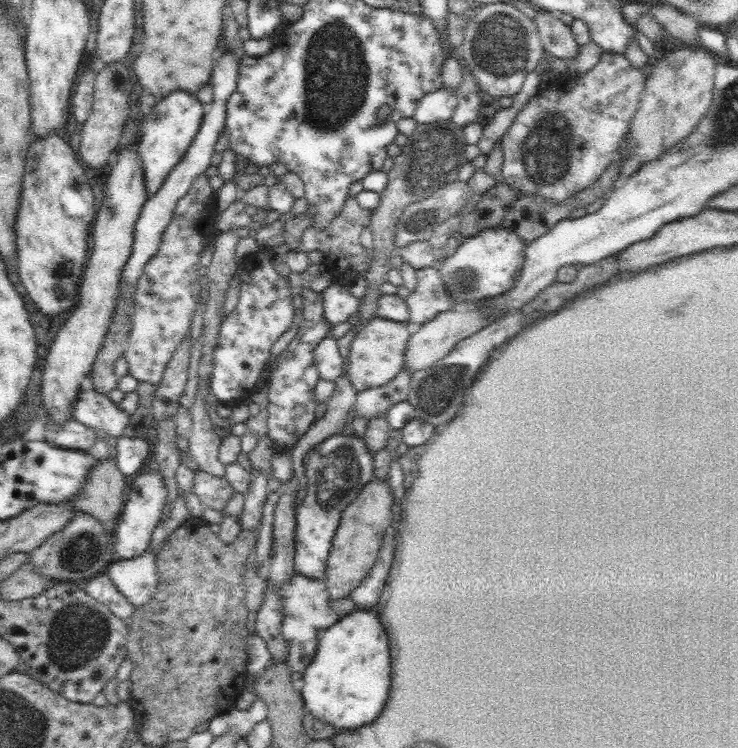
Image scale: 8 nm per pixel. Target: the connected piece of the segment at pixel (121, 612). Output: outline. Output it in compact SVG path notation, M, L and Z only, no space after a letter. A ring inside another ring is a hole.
M106 574L95 575L89 581L83 583L86 592L92 598L102 602L110 610L120 617L126 624L132 622L132 613L135 607L132 603L112 584L112 579Z

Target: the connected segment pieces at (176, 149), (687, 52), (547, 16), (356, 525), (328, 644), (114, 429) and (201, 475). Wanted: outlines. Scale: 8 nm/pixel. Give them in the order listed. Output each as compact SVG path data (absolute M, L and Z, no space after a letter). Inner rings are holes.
M185 90L172 92L162 102L156 100L155 106L150 113L145 113L142 118L142 129L138 142L138 156L142 160L144 170L144 182L148 197L154 196L162 183L166 180L168 173L176 166L200 130L206 107L195 94L188 94Z
M687 45L681 50L671 51L668 49L661 60L652 62L647 72L646 88L641 96L640 105L634 111L632 121L630 121L630 131L618 150L618 152L622 150L620 175L624 174L630 177L632 174L636 174L642 166L646 166L646 162L661 158L664 150L674 148L680 142L684 142L688 138L688 134L692 134L694 128L700 124L700 120L706 116L713 100L714 73L717 65L715 57L710 53L704 47Z
M540 9L538 11L535 23L538 26L544 50L553 57L559 56L565 60L577 56L579 44L576 42L571 28L564 24L559 14Z
M373 479L362 488L360 494L344 509L334 535L324 578L328 594L330 594L332 600L349 598L352 590L362 582L362 579L374 565L382 546L384 533L394 520L393 504L394 492L392 492L390 484L386 480L382 482L382 480Z
M375 608L354 609L330 628L322 630L316 654L303 672L302 680L300 691L305 710L310 710L319 722L334 726L336 732L373 723L384 709L390 688L390 647L386 629L380 622Z
M90 390L90 392L79 392L74 403L72 419L118 438L124 434L130 415L108 399L107 395Z
M200 468L194 475L194 494L202 500L205 506L214 510L222 510L235 492L225 477L218 478L202 471Z

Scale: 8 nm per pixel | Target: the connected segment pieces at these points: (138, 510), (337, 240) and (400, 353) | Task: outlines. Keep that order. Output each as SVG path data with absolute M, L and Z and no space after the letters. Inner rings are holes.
M161 472L143 473L134 478L134 482L127 492L127 500L123 512L117 522L117 528L110 536L110 545L115 560L131 559L142 555L152 540L152 535L157 525L161 522L160 517L166 506L166 484Z
M348 197L345 200L342 214L334 218L326 228L316 228L316 226L309 226L304 230L299 250L308 254L312 251L320 251L324 256L330 256L330 270L334 274L348 274L354 271L356 274L364 275L368 270L374 258L374 253L367 252L362 244L360 244L360 234L362 229L371 226L372 213L374 210L363 209L358 205L355 197Z
M381 317L366 321L356 333L348 355L348 376L352 387L358 392L368 388L388 385L405 366L406 345L413 328L406 321L394 321Z

